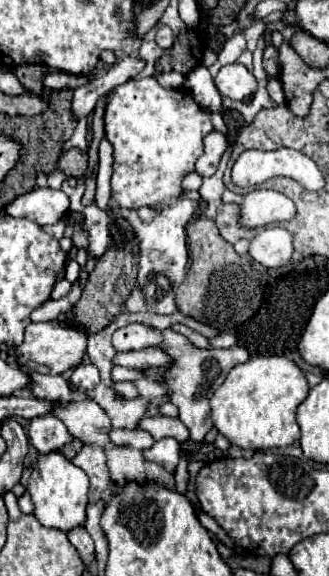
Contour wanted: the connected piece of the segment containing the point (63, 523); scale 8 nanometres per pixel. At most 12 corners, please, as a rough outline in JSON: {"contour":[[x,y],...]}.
{"contour":[[59,451],[37,457],[27,485],[37,521],[85,525],[87,475]]}

